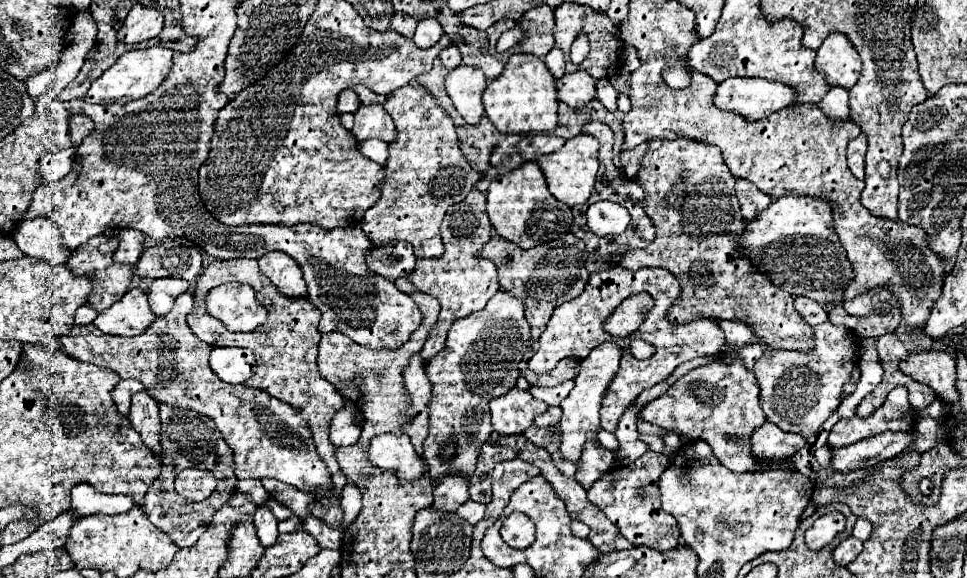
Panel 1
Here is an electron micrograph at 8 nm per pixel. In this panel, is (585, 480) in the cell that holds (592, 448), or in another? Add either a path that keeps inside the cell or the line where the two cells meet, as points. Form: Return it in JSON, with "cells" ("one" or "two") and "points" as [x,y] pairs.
{"cells":"one","points":[[589,464]]}

